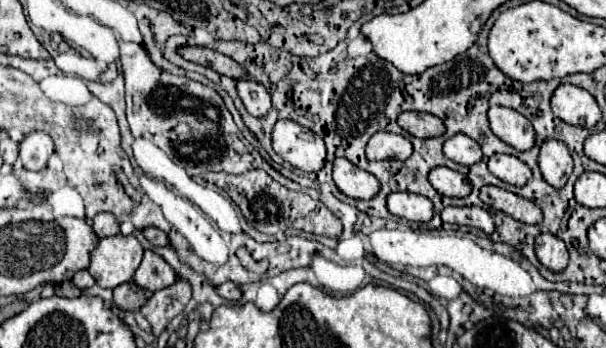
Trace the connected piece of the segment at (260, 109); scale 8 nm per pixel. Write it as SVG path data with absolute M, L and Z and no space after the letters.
M240 80L238 82L238 96L242 98L246 110L252 116L264 116L272 106L270 92L260 82L254 82L254 80Z

